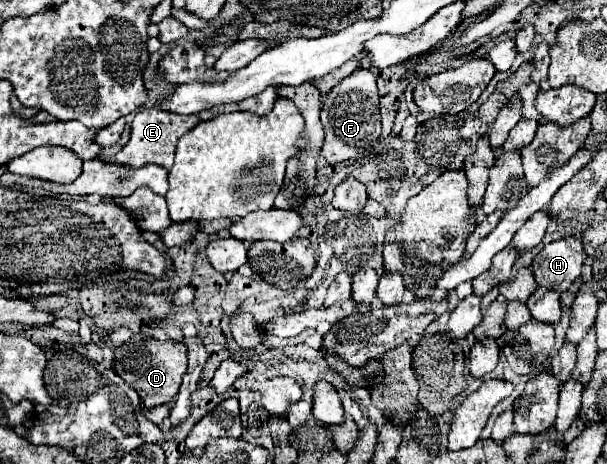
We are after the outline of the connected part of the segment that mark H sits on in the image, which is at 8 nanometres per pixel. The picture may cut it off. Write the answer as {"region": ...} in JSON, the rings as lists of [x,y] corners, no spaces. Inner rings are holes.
{"region":[[[564,238],[544,246],[544,250],[532,262],[532,272],[538,286],[562,294],[580,276],[584,260],[586,254],[582,244],[578,244],[574,238]]]}

